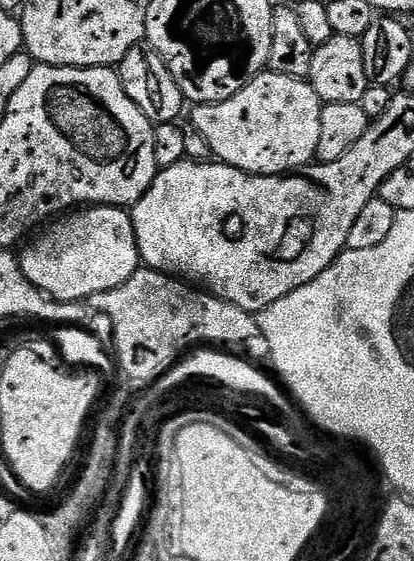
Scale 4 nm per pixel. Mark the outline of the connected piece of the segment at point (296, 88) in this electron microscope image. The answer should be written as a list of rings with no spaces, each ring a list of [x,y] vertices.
[[[267,70],[260,73],[256,78],[252,78],[252,82],[248,82],[244,86],[244,90],[240,90],[235,96],[228,98],[224,102],[193,105],[194,119],[192,119],[192,125],[203,136],[204,140],[208,142],[213,155],[221,163],[232,166],[233,168],[239,168],[245,172],[251,172],[253,176],[285,176],[305,169],[317,157],[318,147],[320,146],[320,114],[322,113],[322,105],[322,99],[318,97],[316,90],[312,90],[309,79],[288,78],[288,74],[276,74]]]

